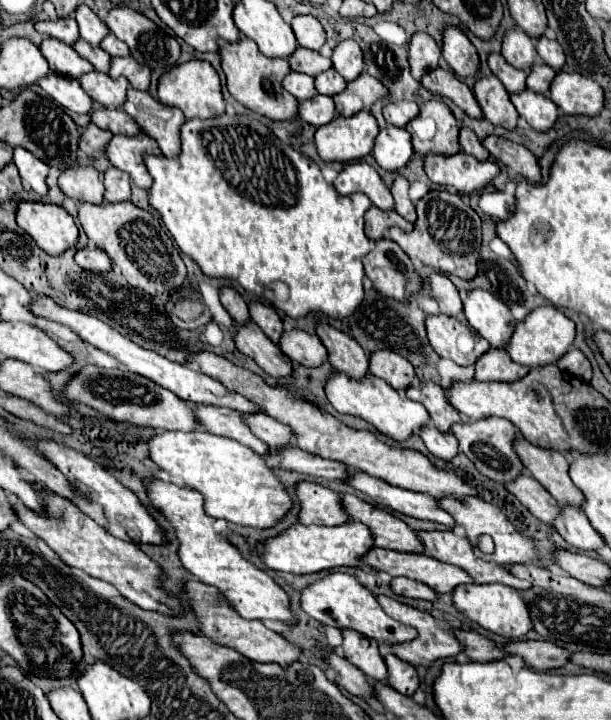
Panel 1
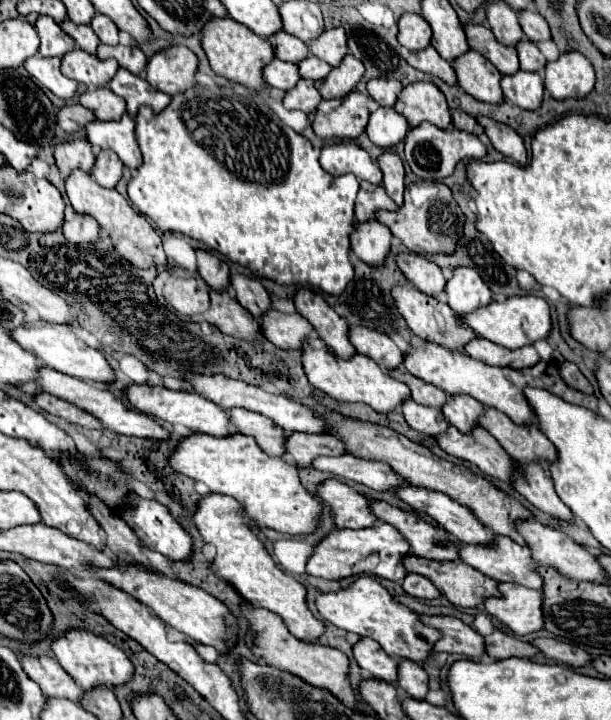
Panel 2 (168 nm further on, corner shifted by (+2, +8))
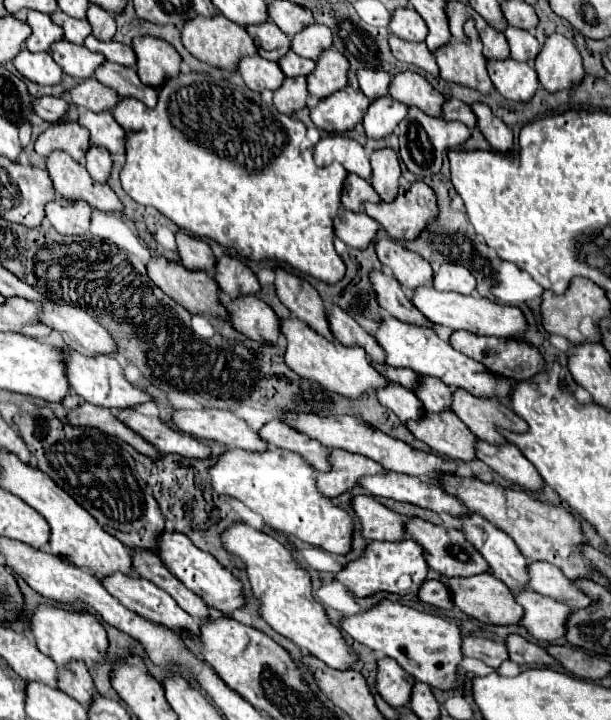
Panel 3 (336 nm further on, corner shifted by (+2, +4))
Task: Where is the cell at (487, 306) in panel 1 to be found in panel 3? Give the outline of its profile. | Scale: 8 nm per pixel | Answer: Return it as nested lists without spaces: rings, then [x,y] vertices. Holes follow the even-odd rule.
[[[440,264],[434,274],[432,286],[440,292],[474,294],[476,278],[468,268],[462,268],[460,264]]]

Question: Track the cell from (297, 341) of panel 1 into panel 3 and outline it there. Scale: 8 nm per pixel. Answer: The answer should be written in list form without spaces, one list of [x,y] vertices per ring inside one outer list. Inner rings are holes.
[[[242,296],[242,300],[228,300],[224,304],[230,308],[232,326],[244,336],[266,344],[278,344],[282,338],[280,318],[260,298]]]

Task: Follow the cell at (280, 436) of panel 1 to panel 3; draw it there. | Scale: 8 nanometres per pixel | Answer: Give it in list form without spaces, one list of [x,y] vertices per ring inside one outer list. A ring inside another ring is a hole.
[[[330,448],[328,464],[330,472],[320,472],[316,480],[316,488],[328,498],[354,488],[358,484],[358,478],[384,470],[378,462],[340,448]]]

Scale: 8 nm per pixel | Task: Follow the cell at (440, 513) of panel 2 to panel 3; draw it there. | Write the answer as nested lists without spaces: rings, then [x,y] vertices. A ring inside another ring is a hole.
[[[478,514],[460,516],[460,522],[466,540],[490,564],[492,576],[510,586],[512,592],[526,588],[526,558],[518,552],[518,546],[510,536]]]

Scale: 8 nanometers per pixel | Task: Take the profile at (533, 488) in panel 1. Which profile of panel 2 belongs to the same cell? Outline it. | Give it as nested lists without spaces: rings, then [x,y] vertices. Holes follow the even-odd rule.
[[[448,426],[442,436],[436,436],[436,442],[446,454],[476,464],[484,474],[492,478],[510,482],[516,462],[484,428],[478,426],[470,434],[462,434],[458,428]]]

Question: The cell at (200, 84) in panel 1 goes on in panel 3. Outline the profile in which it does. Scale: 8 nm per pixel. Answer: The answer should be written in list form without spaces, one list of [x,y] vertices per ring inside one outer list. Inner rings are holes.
[[[152,36],[134,38],[134,52],[138,60],[136,72],[146,86],[160,88],[168,78],[180,74],[182,56],[166,40]]]

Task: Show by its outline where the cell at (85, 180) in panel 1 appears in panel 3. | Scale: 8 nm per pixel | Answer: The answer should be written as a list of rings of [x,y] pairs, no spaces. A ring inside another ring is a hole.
[[[60,122],[56,126],[50,126],[46,132],[38,136],[34,146],[34,150],[42,158],[48,158],[54,150],[62,150],[80,164],[84,164],[88,148],[90,148],[90,136],[86,128],[82,128],[76,122]]]

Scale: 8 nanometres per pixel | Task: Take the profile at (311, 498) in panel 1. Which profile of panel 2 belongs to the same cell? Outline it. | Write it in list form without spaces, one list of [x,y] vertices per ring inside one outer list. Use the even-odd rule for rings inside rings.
[[[326,480],[320,484],[320,498],[332,508],[338,528],[370,528],[378,522],[370,510],[370,500],[340,480]]]

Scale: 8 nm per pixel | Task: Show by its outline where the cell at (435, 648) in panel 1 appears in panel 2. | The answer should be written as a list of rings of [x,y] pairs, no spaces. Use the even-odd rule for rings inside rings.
[[[420,616],[420,620],[440,630],[442,638],[434,644],[436,652],[464,654],[468,658],[480,658],[486,654],[484,638],[462,620],[450,616]]]

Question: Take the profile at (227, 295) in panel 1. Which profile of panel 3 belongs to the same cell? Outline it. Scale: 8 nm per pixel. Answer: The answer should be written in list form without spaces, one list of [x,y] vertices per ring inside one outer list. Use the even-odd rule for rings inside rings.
[[[178,234],[176,244],[178,244],[178,254],[182,258],[184,268],[188,270],[214,270],[216,268],[216,256],[206,242],[200,242],[188,234]]]

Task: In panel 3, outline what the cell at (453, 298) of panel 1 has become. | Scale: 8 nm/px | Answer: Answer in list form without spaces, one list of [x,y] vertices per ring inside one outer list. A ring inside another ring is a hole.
[[[390,238],[378,240],[376,252],[380,262],[394,272],[394,276],[408,294],[412,294],[420,286],[432,286],[432,266],[426,260],[422,260],[422,256],[418,256],[416,252],[406,250],[400,242]]]

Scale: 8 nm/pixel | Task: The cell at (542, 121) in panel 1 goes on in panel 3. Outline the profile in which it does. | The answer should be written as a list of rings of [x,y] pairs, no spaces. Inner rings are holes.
[[[488,60],[488,74],[496,90],[514,102],[528,102],[538,90],[538,76],[532,64],[508,60]]]

